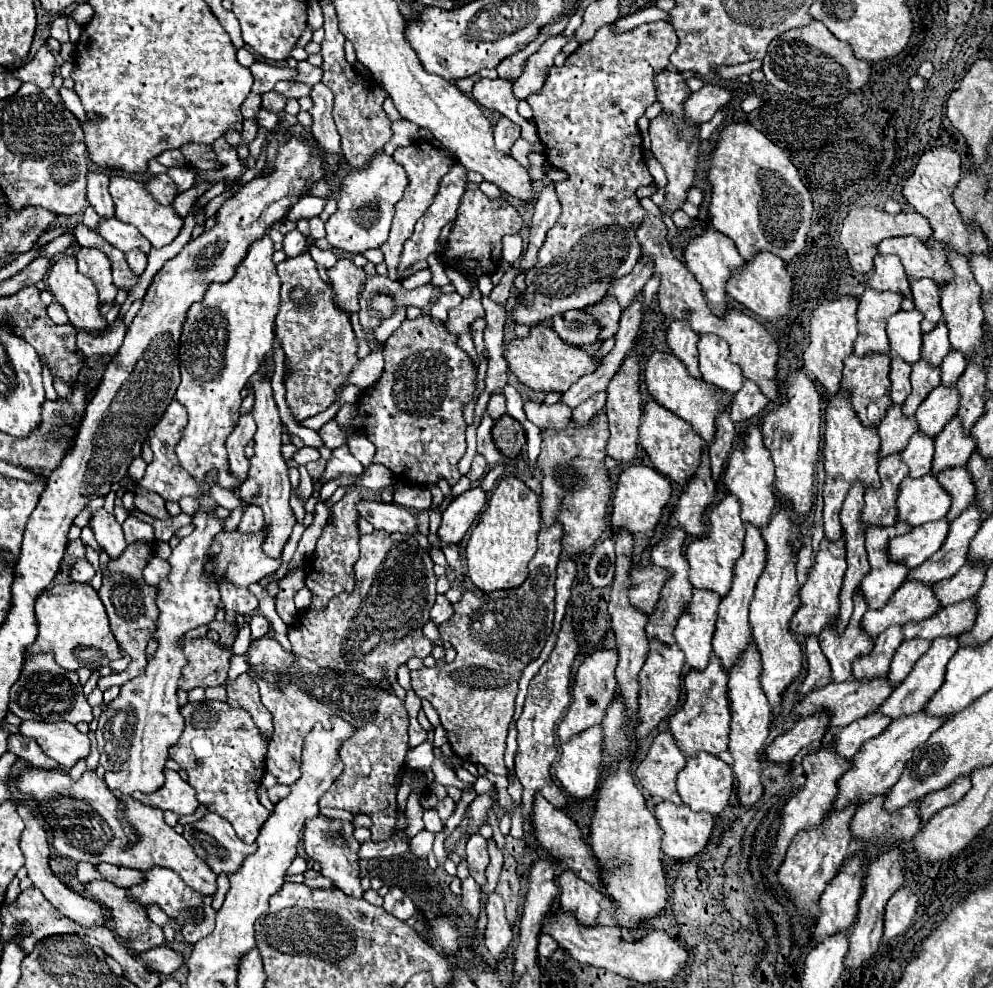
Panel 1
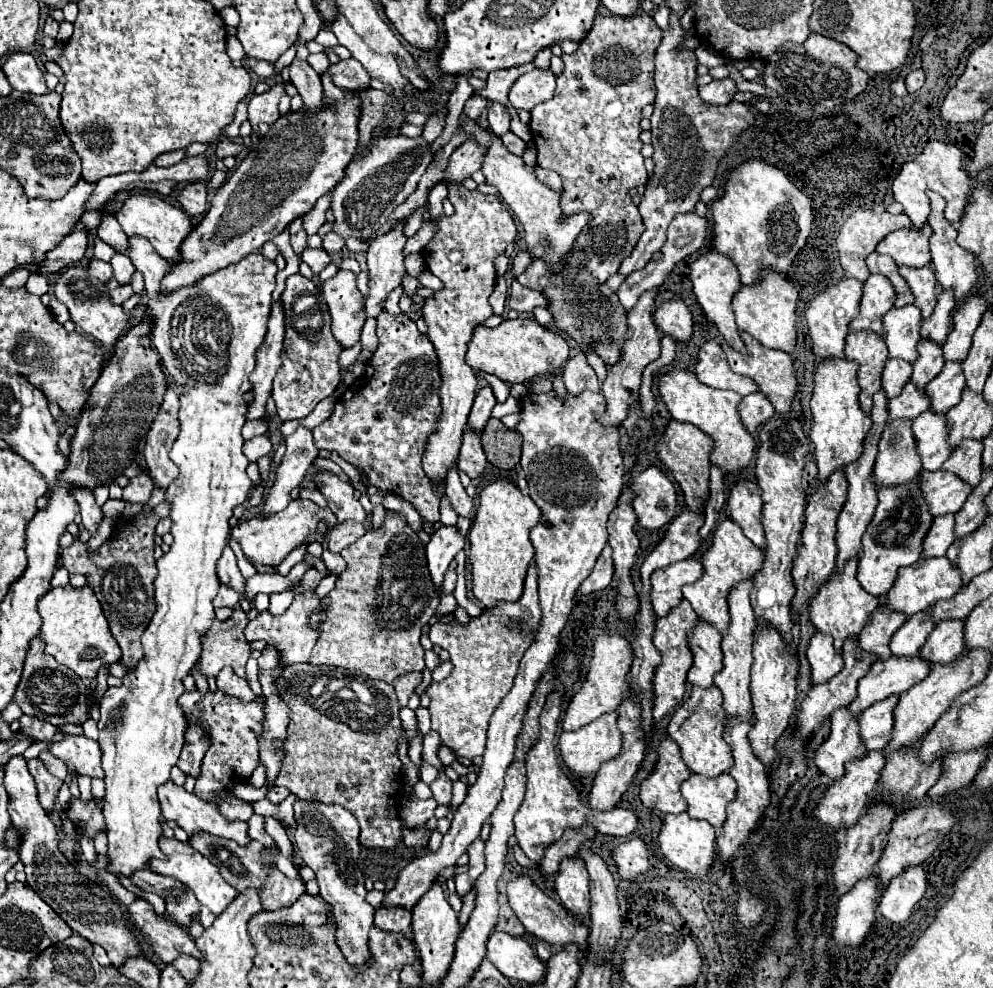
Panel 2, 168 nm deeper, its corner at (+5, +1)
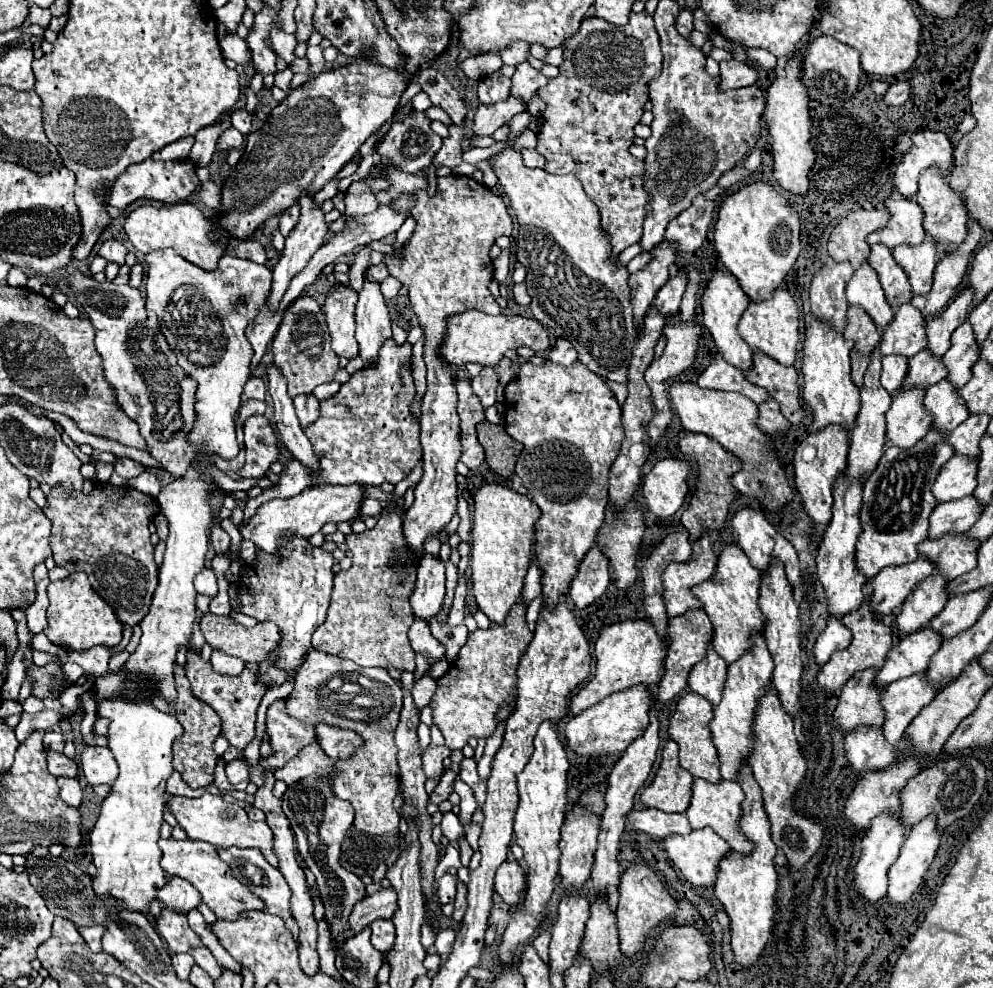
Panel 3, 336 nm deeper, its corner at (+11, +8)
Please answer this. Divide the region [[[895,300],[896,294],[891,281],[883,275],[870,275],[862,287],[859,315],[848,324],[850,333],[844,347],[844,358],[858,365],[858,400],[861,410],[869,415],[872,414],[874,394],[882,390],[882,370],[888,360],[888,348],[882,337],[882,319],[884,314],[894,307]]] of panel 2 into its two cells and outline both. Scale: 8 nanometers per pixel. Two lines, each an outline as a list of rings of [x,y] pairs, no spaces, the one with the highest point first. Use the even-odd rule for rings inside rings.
[[[870,275],[862,287],[860,312],[848,324],[850,332],[872,332],[882,335],[882,319],[896,300],[895,290],[886,276]]]
[[[850,332],[844,347],[844,358],[858,365],[858,400],[861,410],[870,415],[873,396],[882,390],[882,370],[888,360],[884,338],[872,332]]]

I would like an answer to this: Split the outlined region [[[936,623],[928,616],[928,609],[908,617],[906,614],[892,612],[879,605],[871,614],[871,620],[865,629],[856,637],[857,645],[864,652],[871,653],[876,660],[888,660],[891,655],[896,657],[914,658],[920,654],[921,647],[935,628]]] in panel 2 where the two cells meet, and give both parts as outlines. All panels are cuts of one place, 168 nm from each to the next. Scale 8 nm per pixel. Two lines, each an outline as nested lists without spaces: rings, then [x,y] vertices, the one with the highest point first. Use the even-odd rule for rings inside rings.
[[[879,605],[871,614],[871,620],[865,629],[856,637],[857,645],[864,652],[871,653],[876,660],[891,658],[889,643],[895,632],[905,624],[908,616],[892,612]]]
[[[928,609],[908,617],[895,632],[889,643],[891,654],[896,657],[914,658],[935,628],[936,623],[928,616]]]

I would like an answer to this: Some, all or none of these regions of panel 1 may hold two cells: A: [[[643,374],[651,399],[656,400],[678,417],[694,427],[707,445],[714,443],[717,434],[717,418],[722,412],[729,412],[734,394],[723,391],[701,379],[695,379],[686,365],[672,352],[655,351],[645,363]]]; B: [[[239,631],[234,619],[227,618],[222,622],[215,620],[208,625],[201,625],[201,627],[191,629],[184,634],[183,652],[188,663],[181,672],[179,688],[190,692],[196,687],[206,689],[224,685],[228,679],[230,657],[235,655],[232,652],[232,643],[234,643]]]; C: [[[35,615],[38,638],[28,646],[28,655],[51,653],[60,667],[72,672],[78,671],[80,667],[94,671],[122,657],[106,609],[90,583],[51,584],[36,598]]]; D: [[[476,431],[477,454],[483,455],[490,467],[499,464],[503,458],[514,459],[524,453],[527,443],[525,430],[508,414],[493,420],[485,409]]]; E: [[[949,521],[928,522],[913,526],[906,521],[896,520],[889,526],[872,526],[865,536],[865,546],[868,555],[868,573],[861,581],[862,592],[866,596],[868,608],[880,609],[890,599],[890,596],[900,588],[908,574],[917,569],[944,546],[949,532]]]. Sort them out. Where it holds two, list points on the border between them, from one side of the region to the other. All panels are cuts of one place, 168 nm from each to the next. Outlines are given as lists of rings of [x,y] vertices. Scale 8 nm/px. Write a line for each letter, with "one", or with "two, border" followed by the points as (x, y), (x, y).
A: one
B: one
C: one
D: two, border (495, 420), (490, 429), (491, 439), (503, 457)
E: two, border (913, 526), (907, 532), (895, 536), (888, 544), (888, 555), (910, 570)

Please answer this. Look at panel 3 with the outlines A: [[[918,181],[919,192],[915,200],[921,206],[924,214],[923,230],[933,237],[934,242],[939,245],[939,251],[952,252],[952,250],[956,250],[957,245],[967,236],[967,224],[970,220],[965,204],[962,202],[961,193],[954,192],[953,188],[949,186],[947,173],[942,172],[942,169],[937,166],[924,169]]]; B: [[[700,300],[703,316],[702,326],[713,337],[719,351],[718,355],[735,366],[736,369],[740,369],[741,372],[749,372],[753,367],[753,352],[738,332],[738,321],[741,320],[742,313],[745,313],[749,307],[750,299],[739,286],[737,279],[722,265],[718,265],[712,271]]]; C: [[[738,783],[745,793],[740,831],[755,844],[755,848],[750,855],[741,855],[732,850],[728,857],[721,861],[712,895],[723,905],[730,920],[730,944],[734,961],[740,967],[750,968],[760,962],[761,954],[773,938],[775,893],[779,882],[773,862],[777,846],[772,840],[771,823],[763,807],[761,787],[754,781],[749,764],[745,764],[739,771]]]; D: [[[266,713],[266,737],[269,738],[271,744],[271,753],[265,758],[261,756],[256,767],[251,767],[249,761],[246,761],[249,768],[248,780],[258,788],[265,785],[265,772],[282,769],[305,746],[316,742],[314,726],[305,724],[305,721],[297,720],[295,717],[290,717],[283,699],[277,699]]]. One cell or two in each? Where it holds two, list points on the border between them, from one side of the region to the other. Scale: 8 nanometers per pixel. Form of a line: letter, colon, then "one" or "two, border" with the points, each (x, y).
A: one
B: one
C: one
D: one

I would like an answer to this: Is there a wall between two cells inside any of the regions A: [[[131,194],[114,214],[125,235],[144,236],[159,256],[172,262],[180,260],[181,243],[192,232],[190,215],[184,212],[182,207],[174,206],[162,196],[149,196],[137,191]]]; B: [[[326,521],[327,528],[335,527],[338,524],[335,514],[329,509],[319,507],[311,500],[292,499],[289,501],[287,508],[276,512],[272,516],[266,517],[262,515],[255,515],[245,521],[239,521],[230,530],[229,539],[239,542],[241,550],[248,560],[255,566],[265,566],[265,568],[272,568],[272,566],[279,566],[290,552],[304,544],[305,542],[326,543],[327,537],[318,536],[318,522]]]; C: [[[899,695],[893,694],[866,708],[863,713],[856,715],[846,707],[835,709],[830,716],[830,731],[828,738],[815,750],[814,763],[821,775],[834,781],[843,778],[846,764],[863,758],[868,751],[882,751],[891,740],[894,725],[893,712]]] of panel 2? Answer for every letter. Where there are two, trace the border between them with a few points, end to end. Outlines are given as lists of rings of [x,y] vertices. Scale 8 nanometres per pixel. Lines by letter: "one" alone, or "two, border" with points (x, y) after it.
A: one
B: one
C: two, border (858, 715), (857, 733), (859, 741), (868, 750)

